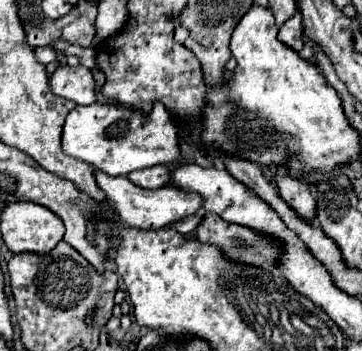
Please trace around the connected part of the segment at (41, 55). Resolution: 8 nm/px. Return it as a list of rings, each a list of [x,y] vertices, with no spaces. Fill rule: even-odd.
[[[52,46],[35,48],[34,54],[36,59],[45,65],[56,59],[56,50]]]

